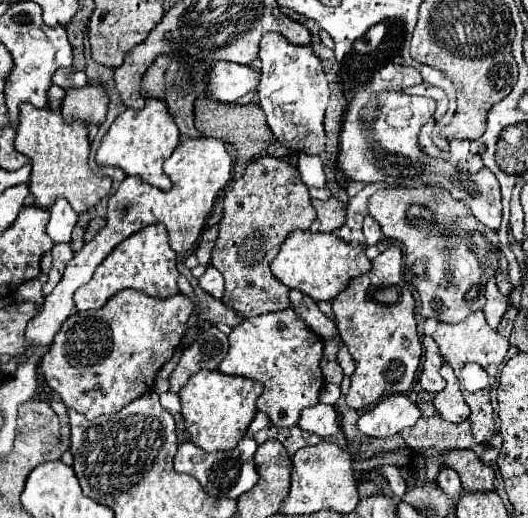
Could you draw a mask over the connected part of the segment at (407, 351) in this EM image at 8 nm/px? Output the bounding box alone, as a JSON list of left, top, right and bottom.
[333,245,423,409]

